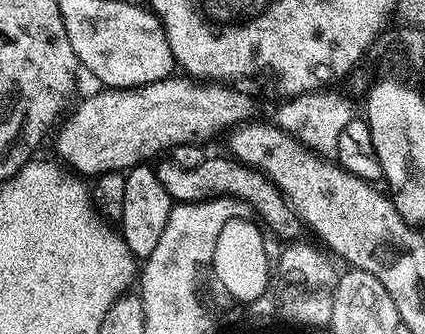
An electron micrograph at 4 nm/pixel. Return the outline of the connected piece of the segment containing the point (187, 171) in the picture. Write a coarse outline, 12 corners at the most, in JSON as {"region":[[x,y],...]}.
{"region":[[232,156],[156,166],[174,202],[238,197],[277,233],[295,225],[264,173]]}

